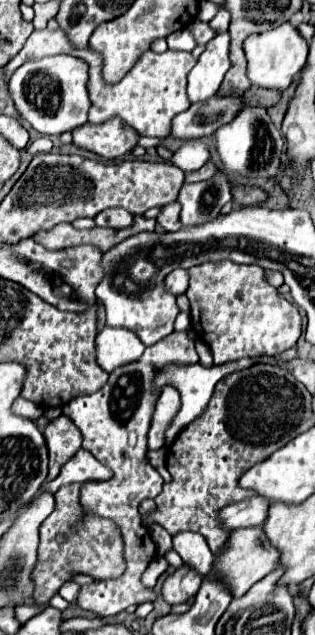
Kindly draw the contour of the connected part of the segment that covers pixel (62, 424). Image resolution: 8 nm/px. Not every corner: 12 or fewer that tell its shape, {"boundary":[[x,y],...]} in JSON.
{"boundary":[[61,415],[45,427],[49,475],[81,447],[81,433]]}

